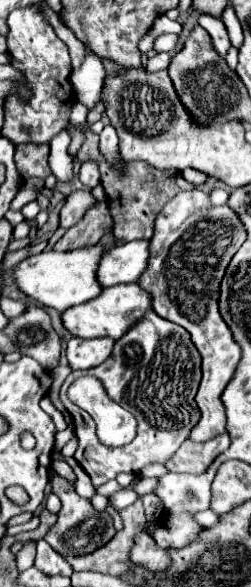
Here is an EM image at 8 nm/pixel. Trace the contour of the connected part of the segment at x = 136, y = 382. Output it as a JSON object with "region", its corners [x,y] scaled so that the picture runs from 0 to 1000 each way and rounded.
{"region":[[[610,528],[578,532],[578,538],[546,552],[530,552],[498,566],[498,572],[458,579],[450,603],[434,606],[434,613],[371,627],[355,637],[410,647],[426,671],[450,685],[538,705],[554,729],[546,746],[514,760],[426,763],[386,750],[371,712],[267,678],[275,654],[315,641],[323,634],[275,637],[243,661],[243,685],[291,709],[299,739],[315,746],[315,767],[299,780],[307,787],[323,787],[378,831],[458,814],[474,804],[554,807],[562,797],[578,797],[586,790],[657,790],[697,773],[697,767],[745,750],[753,736],[801,712],[793,692],[777,685],[777,671],[801,651],[801,606],[737,559],[625,538]]]}

